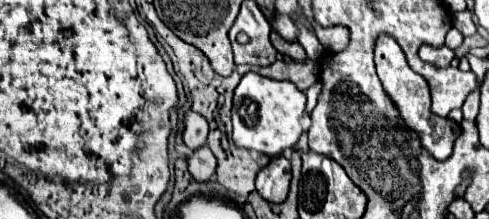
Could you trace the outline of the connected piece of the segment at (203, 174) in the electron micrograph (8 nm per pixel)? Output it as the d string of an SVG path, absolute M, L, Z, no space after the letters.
M206 145L198 147L198 149L188 157L188 171L190 171L190 175L192 175L196 181L200 181L200 183L208 181L208 179L214 175L214 165L216 165L214 153L210 153L210 149L208 149Z

